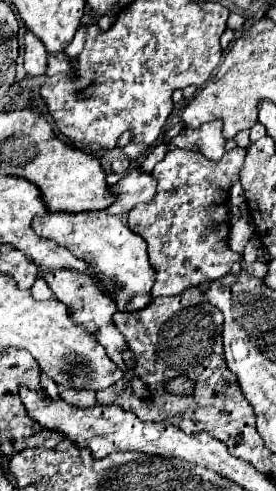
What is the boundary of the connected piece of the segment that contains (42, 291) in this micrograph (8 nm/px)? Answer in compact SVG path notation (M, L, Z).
M39 277L37 281L35 281L35 285L31 287L31 293L33 293L33 297L35 299L51 299L53 297L53 291L49 289L49 285Z

